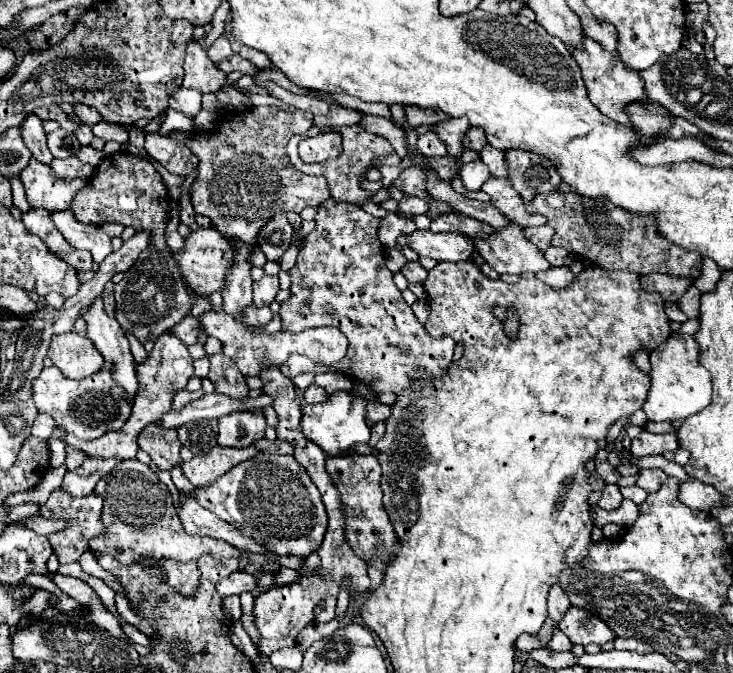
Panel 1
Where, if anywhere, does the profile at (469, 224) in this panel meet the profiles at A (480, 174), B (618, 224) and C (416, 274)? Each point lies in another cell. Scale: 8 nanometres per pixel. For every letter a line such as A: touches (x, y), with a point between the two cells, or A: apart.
A: apart
B: apart
C: apart

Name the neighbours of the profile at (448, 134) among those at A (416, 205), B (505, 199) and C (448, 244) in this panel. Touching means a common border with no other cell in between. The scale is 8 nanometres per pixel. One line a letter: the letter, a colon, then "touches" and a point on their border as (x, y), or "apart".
A: apart
B: apart
C: apart

